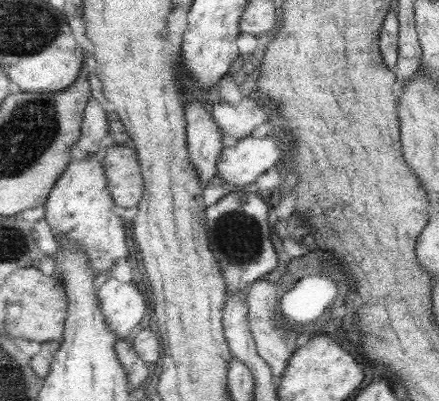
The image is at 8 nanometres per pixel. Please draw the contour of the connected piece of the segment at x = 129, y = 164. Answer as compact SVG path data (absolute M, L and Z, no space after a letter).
M112 145L101 155L105 186L115 206L133 208L140 199L143 181L137 155L130 145Z

